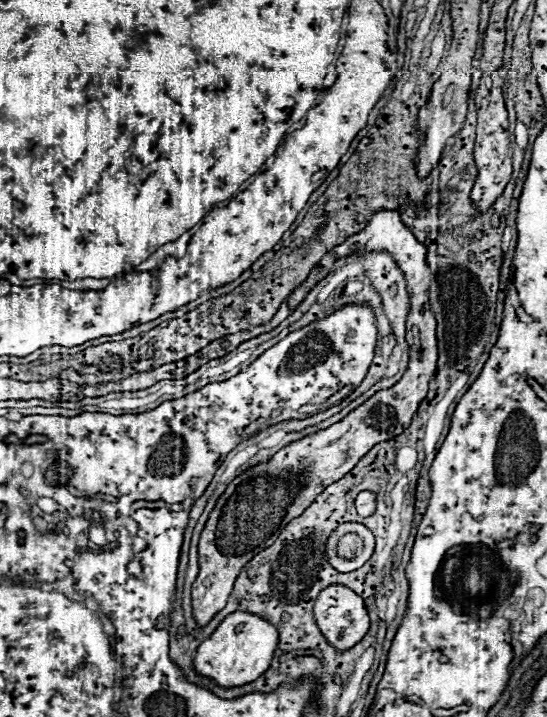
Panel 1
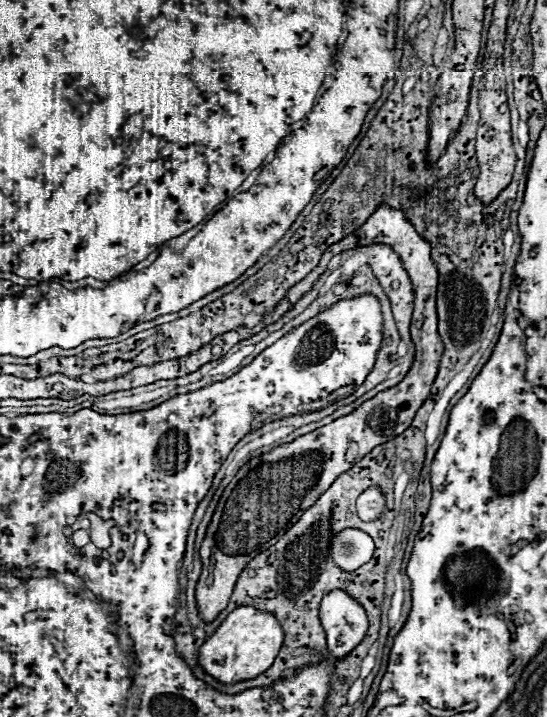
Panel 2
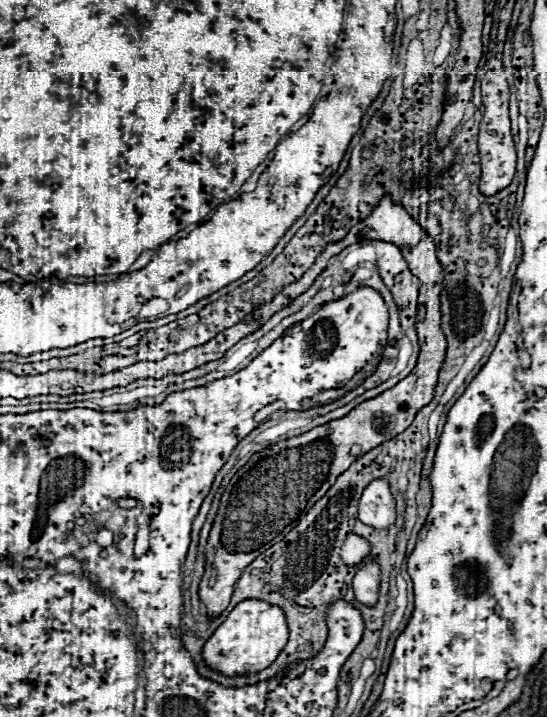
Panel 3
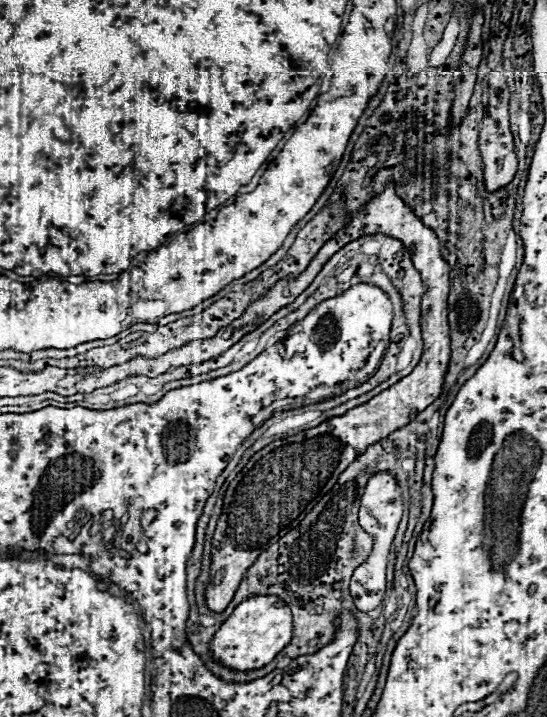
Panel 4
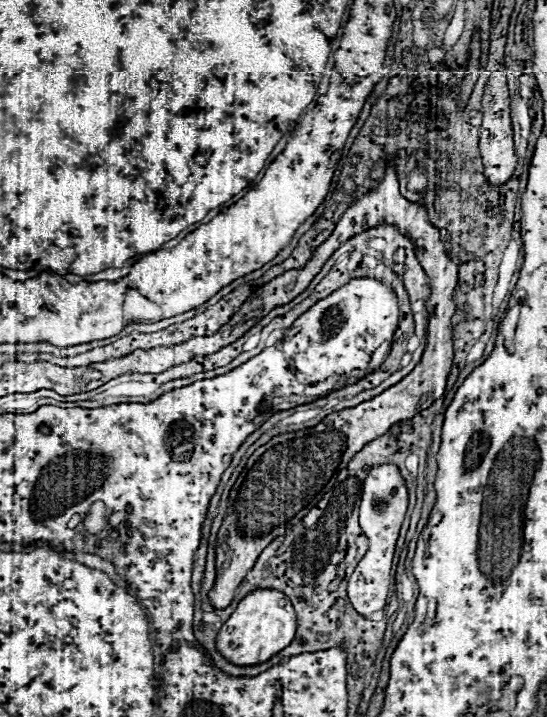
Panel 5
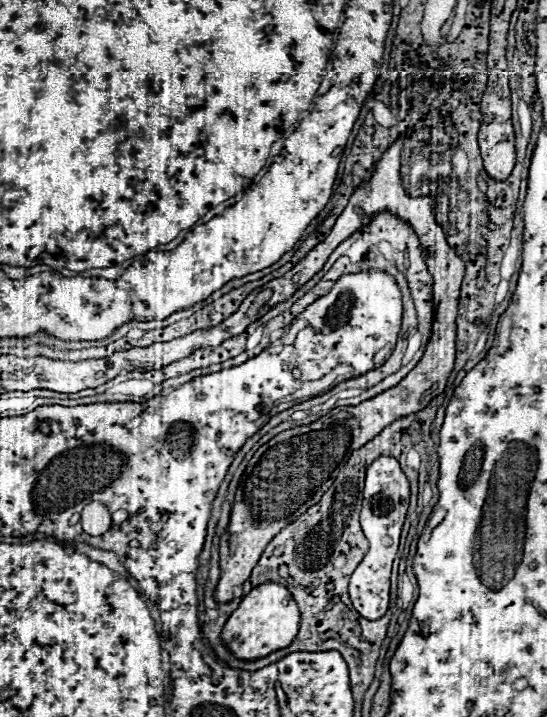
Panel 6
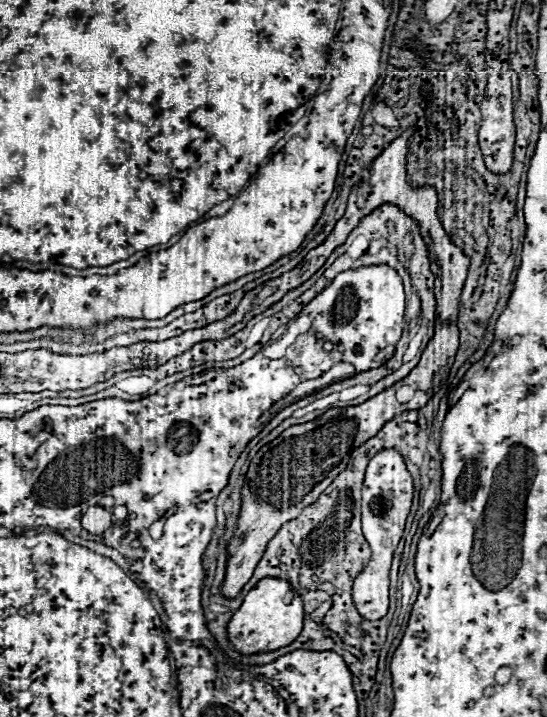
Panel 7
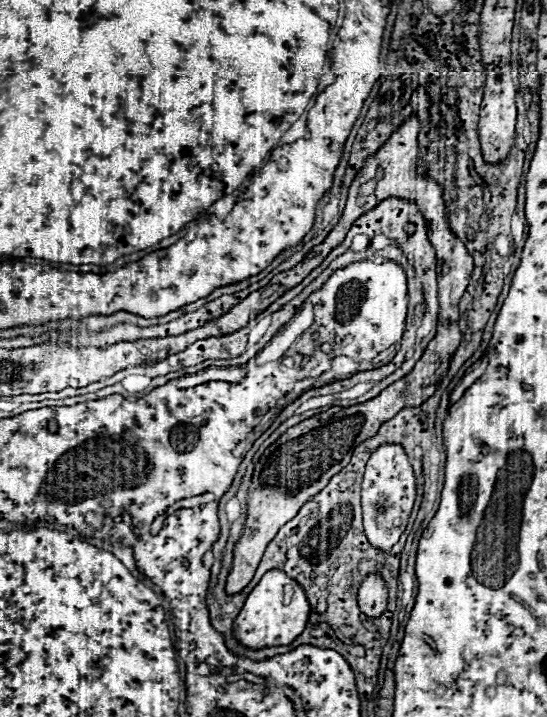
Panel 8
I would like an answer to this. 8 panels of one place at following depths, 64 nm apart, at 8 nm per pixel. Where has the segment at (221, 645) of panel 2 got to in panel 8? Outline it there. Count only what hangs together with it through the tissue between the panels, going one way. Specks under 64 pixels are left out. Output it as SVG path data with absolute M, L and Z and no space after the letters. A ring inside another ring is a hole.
M270 570L262 576L258 586L248 594L242 612L234 622L234 636L248 648L284 646L290 644L306 628L310 604L304 588L282 570Z

